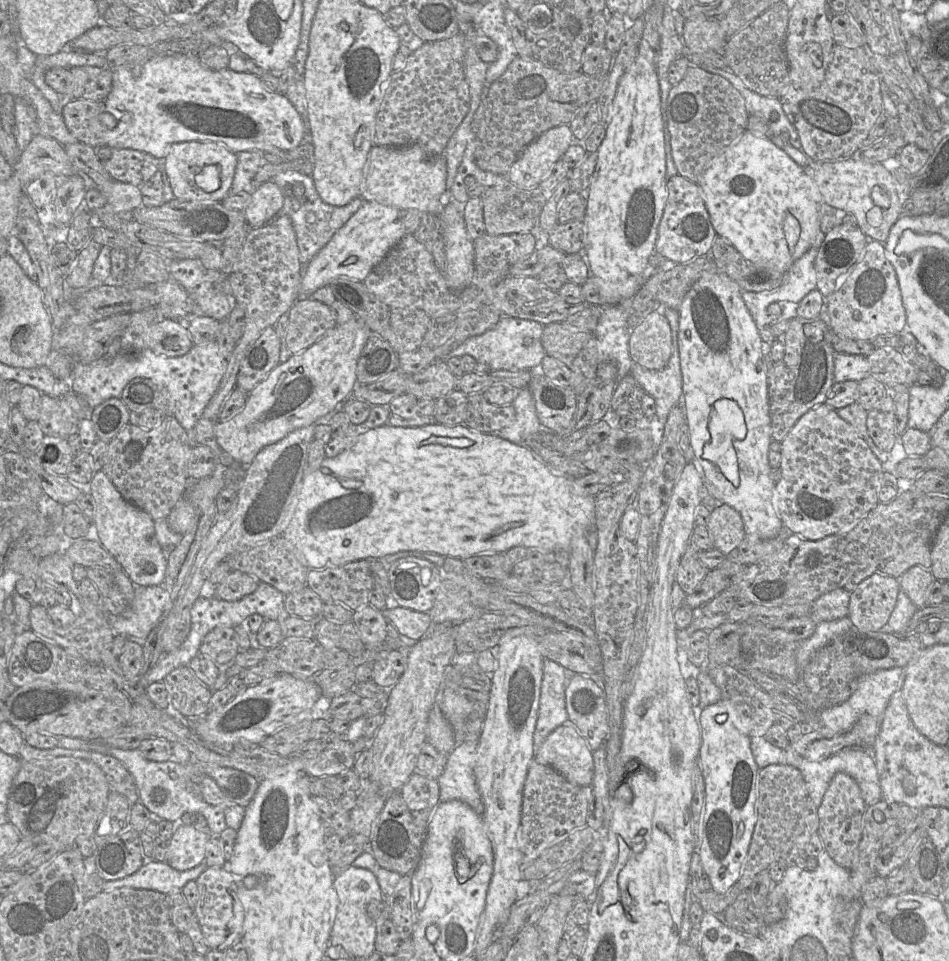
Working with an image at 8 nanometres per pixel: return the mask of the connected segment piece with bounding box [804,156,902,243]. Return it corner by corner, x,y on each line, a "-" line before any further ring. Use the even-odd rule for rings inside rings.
853,156
836,162
811,161
804,169
817,184
824,202
853,214
858,226
868,237
882,243
887,241
892,226
902,216
902,210
899,183
882,163

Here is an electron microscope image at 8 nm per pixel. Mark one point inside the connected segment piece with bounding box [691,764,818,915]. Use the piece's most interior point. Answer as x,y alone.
786,816

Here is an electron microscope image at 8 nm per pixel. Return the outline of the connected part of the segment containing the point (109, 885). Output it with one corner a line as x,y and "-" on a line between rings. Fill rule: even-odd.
147,859
135,873
118,880
105,881
103,891
128,887
154,890
168,896
181,892
188,881
195,881
206,868
208,866
205,859
196,867
186,871
178,871
166,862

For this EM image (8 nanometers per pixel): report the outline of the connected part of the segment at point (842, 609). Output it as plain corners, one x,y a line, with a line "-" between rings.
838,588
821,595
811,605
810,616
817,623
844,618
849,614
850,593

